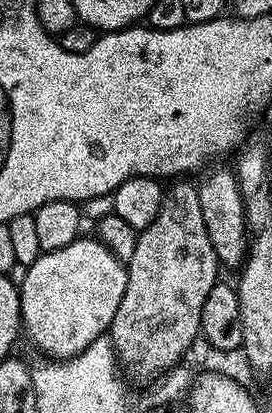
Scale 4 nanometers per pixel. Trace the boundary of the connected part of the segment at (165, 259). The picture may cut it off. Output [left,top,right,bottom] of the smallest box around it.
[108,182,220,381]

